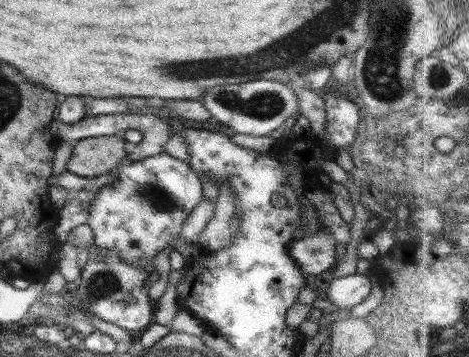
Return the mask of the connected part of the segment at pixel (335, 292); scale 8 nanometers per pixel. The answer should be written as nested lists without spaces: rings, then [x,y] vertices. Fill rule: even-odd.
[[[361,269],[354,274],[332,278],[325,289],[326,299],[339,311],[346,314],[348,307],[362,303],[372,289],[368,275]]]

